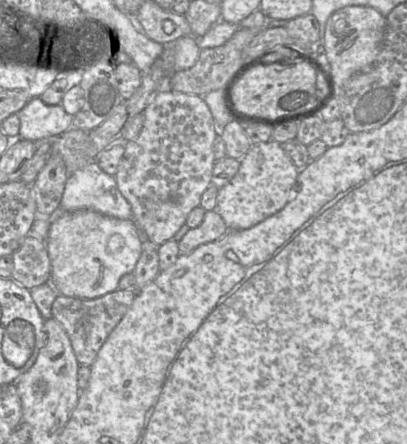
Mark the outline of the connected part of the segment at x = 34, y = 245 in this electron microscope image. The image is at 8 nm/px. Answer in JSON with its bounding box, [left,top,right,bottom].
[11,235,51,289]

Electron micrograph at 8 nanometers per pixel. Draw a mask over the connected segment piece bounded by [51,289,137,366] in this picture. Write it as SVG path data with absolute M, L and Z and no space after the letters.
M117 289L95 299L57 295L52 304L52 317L62 325L68 334L79 364L86 366L93 364L100 348L128 311L136 295L136 289Z

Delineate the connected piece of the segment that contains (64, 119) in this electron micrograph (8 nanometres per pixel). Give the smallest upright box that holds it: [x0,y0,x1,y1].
[17,97,74,142]

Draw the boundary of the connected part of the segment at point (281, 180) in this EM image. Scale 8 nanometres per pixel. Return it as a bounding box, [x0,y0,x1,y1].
[215,140,299,231]

